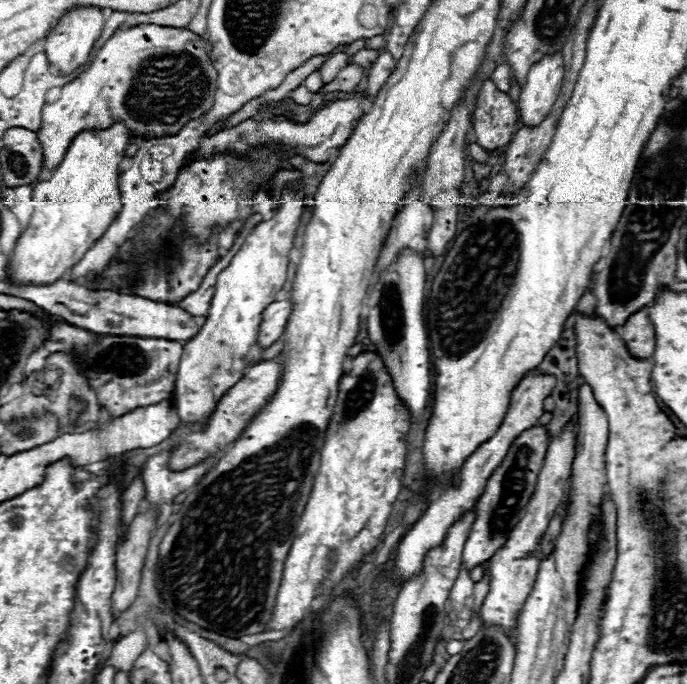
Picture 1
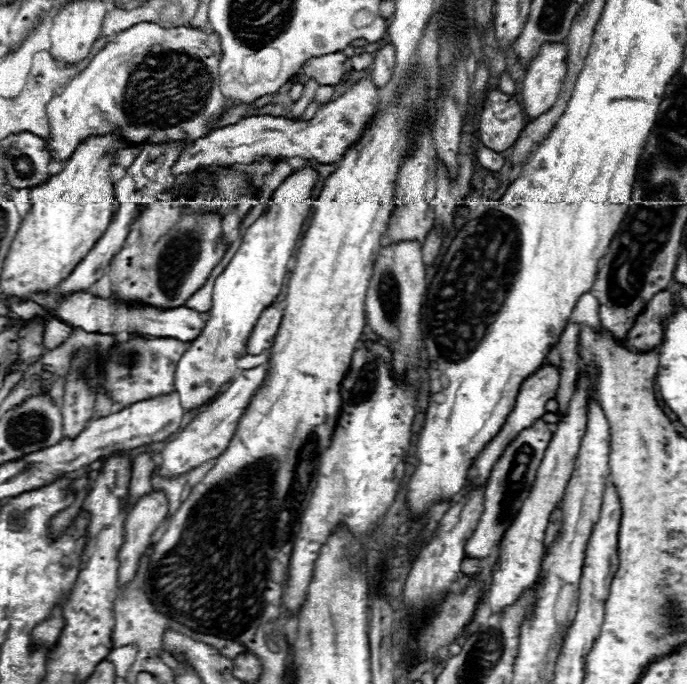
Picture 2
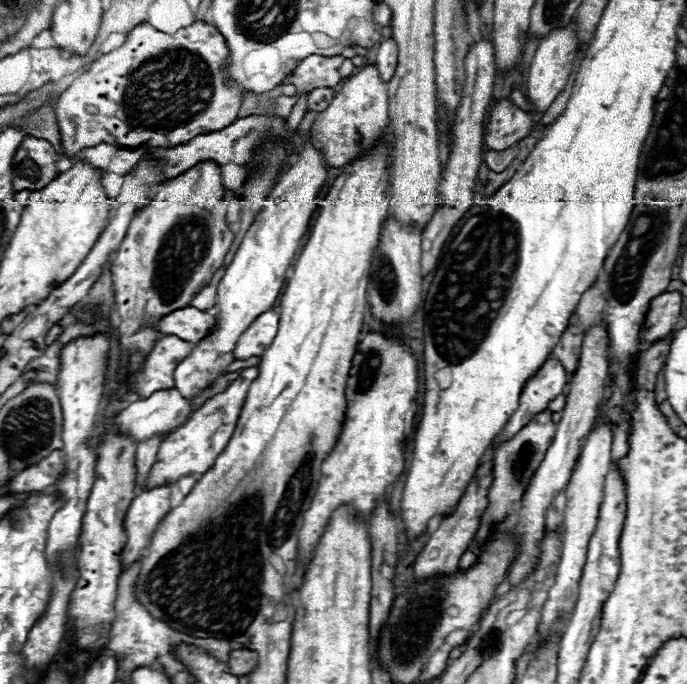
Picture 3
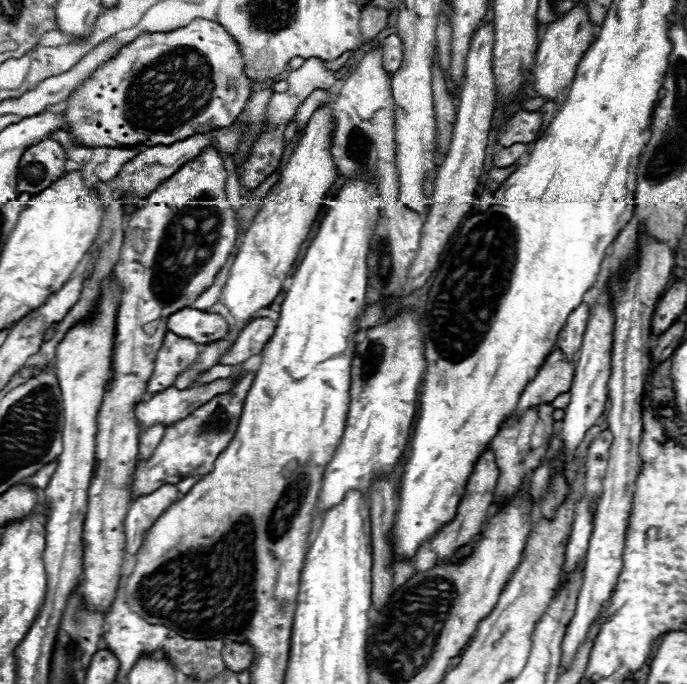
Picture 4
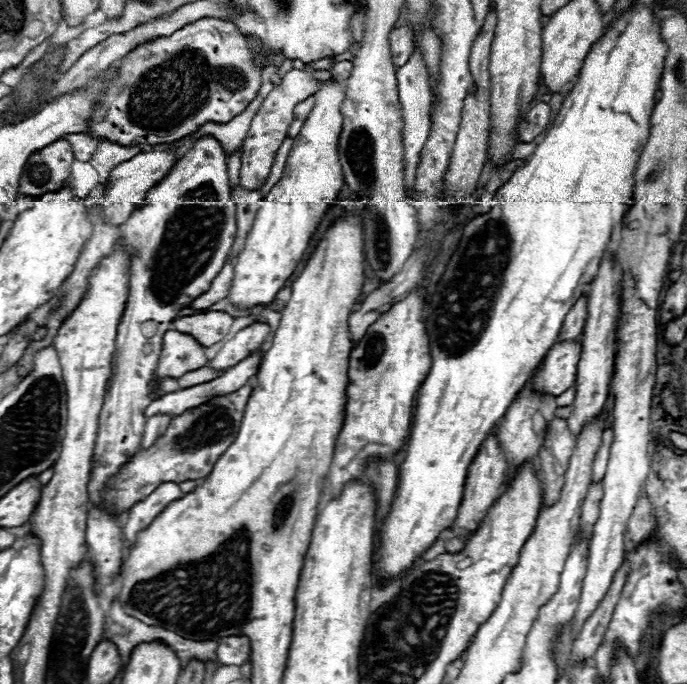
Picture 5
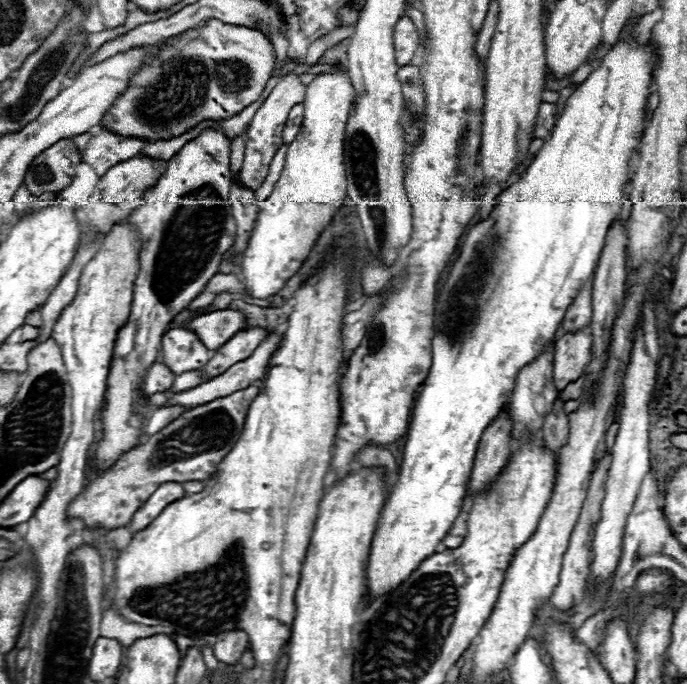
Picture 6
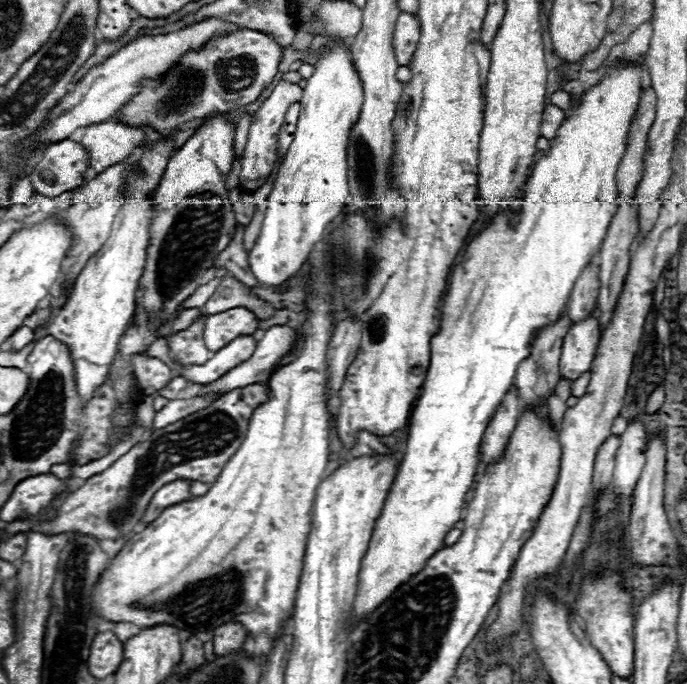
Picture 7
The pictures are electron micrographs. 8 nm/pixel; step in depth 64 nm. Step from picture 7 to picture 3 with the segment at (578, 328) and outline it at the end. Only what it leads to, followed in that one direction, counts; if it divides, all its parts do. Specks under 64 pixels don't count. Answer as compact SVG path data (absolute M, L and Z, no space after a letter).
M548 358L544 366L536 372L536 376L532 376L526 382L520 394L518 408L504 426L502 438L512 438L512 434L516 434L522 426L526 426L532 416L542 412L550 400L562 394L566 386L568 386L568 374L564 366L556 358Z

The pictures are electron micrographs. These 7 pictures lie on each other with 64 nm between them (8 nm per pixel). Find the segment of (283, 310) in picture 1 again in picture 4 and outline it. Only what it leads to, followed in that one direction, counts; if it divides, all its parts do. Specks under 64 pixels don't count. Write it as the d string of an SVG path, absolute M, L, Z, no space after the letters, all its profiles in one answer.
M258 318L254 322L250 322L246 328L240 330L238 338L234 340L234 344L230 346L230 350L220 358L218 364L242 364L244 360L248 360L254 354L260 354L262 348L266 346L266 342L272 338L276 330L276 324L270 318Z

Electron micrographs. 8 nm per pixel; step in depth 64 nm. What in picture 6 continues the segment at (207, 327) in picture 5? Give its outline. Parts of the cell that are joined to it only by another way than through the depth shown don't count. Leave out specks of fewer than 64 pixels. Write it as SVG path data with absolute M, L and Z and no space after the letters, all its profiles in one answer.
M218 310L192 320L188 330L194 330L208 350L218 350L236 332L246 330L246 316L240 310Z

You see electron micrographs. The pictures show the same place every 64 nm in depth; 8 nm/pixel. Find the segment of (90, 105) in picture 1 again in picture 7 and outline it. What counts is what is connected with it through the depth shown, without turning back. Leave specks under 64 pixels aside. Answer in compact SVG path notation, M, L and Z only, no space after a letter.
M236 30L228 36L214 38L202 52L188 52L178 66L168 70L168 74L162 80L146 80L140 94L136 94L118 114L126 124L142 124L142 126L154 126L162 134L170 134L180 124L192 120L192 118L208 118L214 114L234 112L244 104L254 102L262 90L272 82L272 78L278 72L278 64L284 56L284 50L276 42L272 34L260 32L260 30Z

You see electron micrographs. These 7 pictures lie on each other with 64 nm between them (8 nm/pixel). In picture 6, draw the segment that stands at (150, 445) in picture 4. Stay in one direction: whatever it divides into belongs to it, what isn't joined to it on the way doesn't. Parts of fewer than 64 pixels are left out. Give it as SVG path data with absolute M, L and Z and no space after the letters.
M166 406L166 408L158 408L152 412L152 418L146 422L146 434L156 434L162 428L166 428L172 420L176 420L180 414L184 414L190 408L184 406Z

